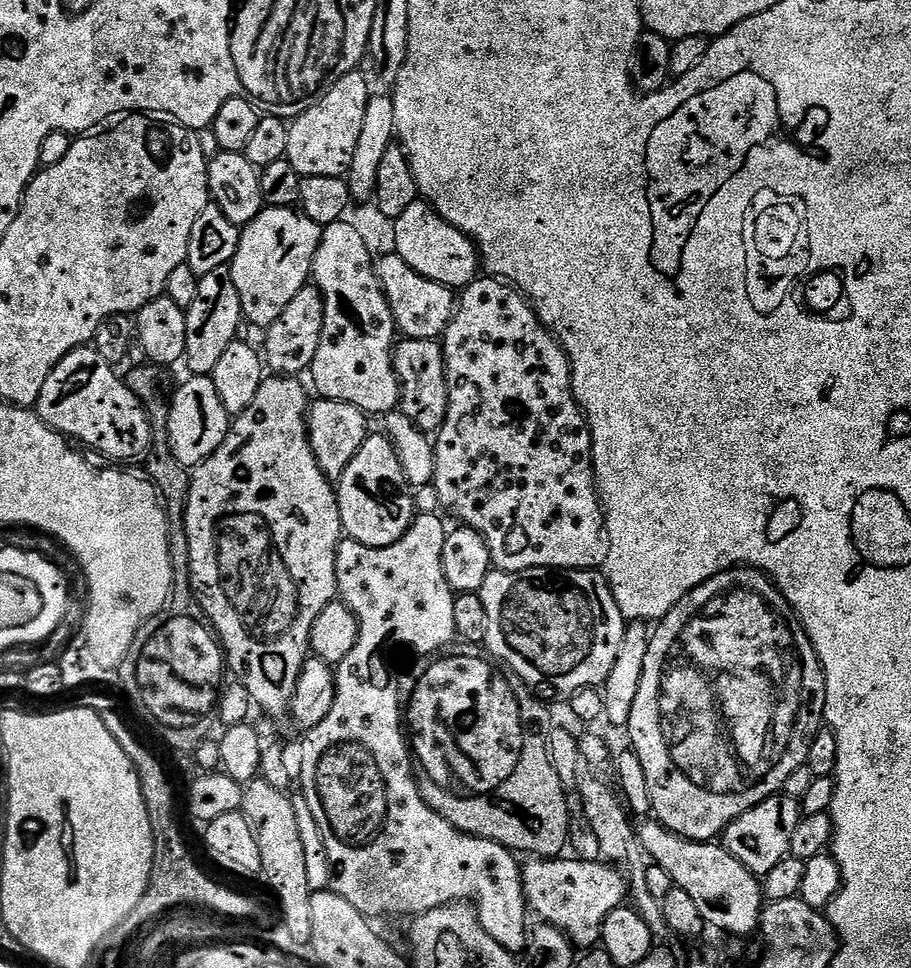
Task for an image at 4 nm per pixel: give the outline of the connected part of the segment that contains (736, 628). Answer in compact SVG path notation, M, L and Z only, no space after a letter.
M747 566L719 572L717 576L686 594L686 598L682 598L682 602L678 602L678 606L674 606L674 610L655 625L648 641L646 666L642 670L638 698L634 698L634 710L628 719L626 733L628 732L629 738L632 739L631 751L646 770L646 782L650 786L652 799L651 815L663 828L669 828L676 836L701 842L715 841L729 824L746 814L746 810L758 806L766 798L777 795L783 789L780 787L799 768L803 769L807 765L810 746L825 723L825 702L826 678L818 654L790 602L772 583L772 579L765 572Z

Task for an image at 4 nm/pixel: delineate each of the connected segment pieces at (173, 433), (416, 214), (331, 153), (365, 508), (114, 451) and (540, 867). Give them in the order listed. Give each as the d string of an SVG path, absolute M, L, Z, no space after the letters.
M189 375L187 379L180 389L175 389L170 400L172 409L168 419L168 444L172 447L174 458L192 470L210 458L218 446L222 446L230 427L230 417L226 406L222 406L222 398L218 398L218 390L214 390L211 375Z
M417 198L395 221L397 228L397 250L406 263L414 266L418 274L453 290L463 290L477 279L482 268L480 253L472 239L462 230L450 226L432 205Z
M363 71L346 74L310 110L291 121L288 133L290 146L287 160L292 163L298 174L305 176L342 176L347 177L348 169L354 162L354 150L362 135L362 122L366 122L366 106L370 89Z
M369 434L354 454L350 466L340 476L336 488L336 501L340 511L343 535L357 540L362 546L385 548L398 542L418 515L412 501L413 489L408 483L402 462L387 435Z
M95 347L74 349L66 354L66 358L62 358L62 362L58 362L58 366L54 366L50 378L46 378L46 386L42 386L42 394L34 406L36 415L61 436L73 441L81 440L86 447L112 460L132 460L140 455L143 457L153 445L152 421L148 418L143 402L128 389L121 373L119 376L116 372L119 371L110 362L106 362L106 358L102 358Z
M532 858L523 865L528 906L545 924L561 928L580 950L592 950L601 943L606 918L625 903L629 895L627 879L619 868L592 858Z

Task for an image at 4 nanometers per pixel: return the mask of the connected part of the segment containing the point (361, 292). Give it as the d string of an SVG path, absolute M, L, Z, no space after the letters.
M352 222L329 224L321 231L320 245L312 263L311 279L315 287L324 293L324 325L318 342L318 354L310 369L310 377L316 383L319 395L326 400L341 400L361 408L366 414L397 411L400 403L400 380L396 376L394 345L398 340L396 320L380 279L376 276L374 255L362 242L362 237Z

